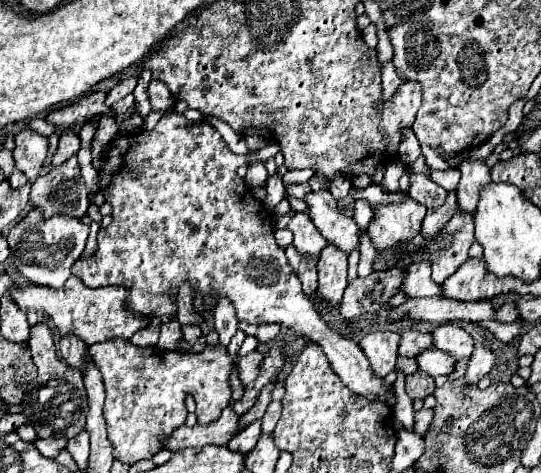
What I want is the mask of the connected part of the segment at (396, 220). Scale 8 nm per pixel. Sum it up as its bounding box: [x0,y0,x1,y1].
[366,196,426,250]

